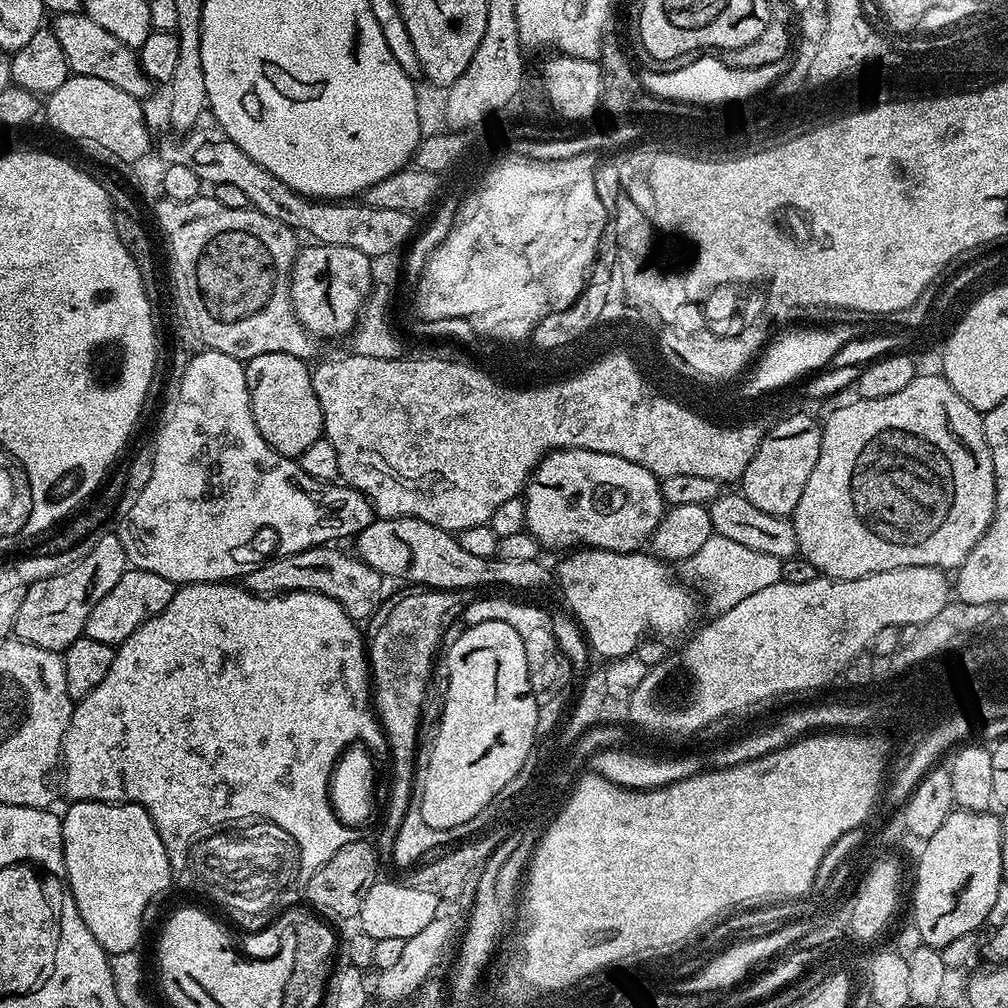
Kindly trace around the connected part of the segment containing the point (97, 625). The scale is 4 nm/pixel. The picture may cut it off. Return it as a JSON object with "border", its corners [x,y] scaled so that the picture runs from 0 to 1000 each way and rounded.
{"border":[[[128,563],[126,567],[117,573],[117,578],[113,580],[113,585],[101,593],[89,605],[89,613],[85,613],[83,630],[93,633],[93,637],[105,637],[109,640],[121,638],[141,617],[145,617],[151,611],[155,611],[165,601],[169,601],[169,593],[173,593],[176,580],[170,579],[161,569],[153,569],[149,565]]]}

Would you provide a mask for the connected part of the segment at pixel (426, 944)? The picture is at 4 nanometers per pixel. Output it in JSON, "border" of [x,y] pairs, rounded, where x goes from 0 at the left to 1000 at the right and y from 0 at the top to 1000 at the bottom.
{"border":[[[440,885],[432,886],[434,897],[432,909],[427,917],[418,926],[409,928],[407,932],[401,934],[398,949],[390,957],[378,961],[373,976],[371,974],[372,987],[374,984],[379,991],[385,994],[402,993],[403,984],[407,984],[421,970],[423,962],[427,962],[431,957],[439,954],[459,926],[464,908],[460,903],[454,903],[454,901],[467,901],[470,889],[464,889],[464,893],[444,893],[444,889],[440,889]]]}

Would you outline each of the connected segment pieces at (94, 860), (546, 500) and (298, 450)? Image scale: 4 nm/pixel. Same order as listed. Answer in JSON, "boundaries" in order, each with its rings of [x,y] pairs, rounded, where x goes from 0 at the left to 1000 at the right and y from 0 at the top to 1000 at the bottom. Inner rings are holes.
{"boundaries":[[[[76,794],[68,799],[62,806],[60,818],[67,881],[77,899],[77,907],[81,907],[85,923],[97,931],[97,938],[101,938],[108,949],[134,944],[139,940],[139,924],[143,921],[147,896],[173,877],[173,862],[165,851],[165,839],[161,839],[161,831],[157,831],[157,823],[141,800],[106,798],[100,794]]],[[[554,444],[541,451],[520,482],[520,524],[540,546],[578,542],[629,548],[646,537],[661,507],[655,481],[641,462],[621,458],[621,454],[580,444]]],[[[256,351],[242,361],[252,423],[276,450],[296,454],[321,433],[319,403],[312,391],[307,362],[288,351]]]]}

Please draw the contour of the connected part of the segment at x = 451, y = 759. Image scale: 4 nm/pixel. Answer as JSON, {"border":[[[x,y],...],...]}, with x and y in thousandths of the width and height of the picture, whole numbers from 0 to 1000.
{"border":[[[478,617],[469,623],[461,623],[458,633],[454,637],[443,640],[444,646],[444,691],[440,694],[440,703],[437,706],[437,719],[433,722],[433,731],[429,734],[429,747],[425,750],[425,759],[421,762],[421,779],[416,779],[415,793],[419,806],[419,813],[423,819],[428,821],[449,821],[457,817],[459,813],[470,812],[472,806],[478,805],[479,801],[500,780],[514,768],[518,758],[522,756],[523,749],[526,748],[527,741],[534,735],[531,732],[531,720],[536,711],[537,699],[533,698],[528,682],[526,681],[526,669],[522,665],[522,645],[518,645],[518,633],[514,633],[512,626],[507,621],[502,621],[502,617]]]}

